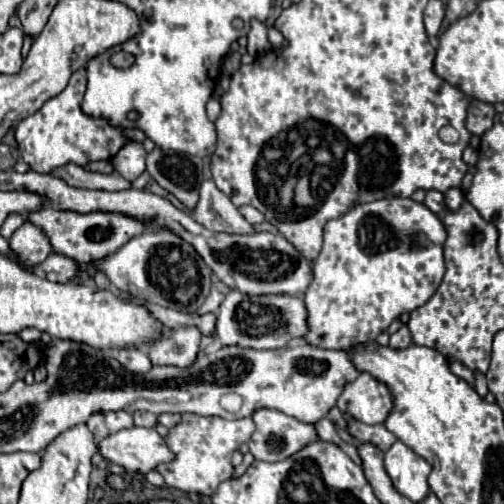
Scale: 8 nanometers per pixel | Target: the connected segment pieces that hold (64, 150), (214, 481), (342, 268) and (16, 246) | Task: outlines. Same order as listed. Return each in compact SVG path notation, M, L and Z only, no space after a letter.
M79 69L71 75L67 87L59 95L49 99L37 113L17 123L15 139L21 149L23 161L29 163L31 171L49 173L65 163L87 165L91 161L111 159L127 143L121 129L111 127L105 119L93 119L81 111L81 99L85 87L87 87L85 71Z
M183 415L183 421L171 429L171 433L165 437L169 443L169 449L175 453L175 459L171 463L163 463L157 467L157 471L163 475L167 487L181 489L187 493L203 493L213 495L217 485L233 475L233 463L231 455L237 451L243 443L249 441L249 435L253 435L253 419L237 419L227 421L223 417L201 417L201 415Z
M407 197L379 199L373 203L355 205L343 217L325 225L325 239L319 259L313 263L313 281L305 291L307 307L307 335L305 343L319 349L355 349L367 347L375 337L385 331L401 313L411 313L425 305L445 275L443 243L445 227L441 219L423 203Z
M25 221L13 233L9 243L11 243L13 253L19 257L19 261L27 263L27 265L41 263L53 251L45 231L41 227L37 227L37 225L33 225L31 221Z

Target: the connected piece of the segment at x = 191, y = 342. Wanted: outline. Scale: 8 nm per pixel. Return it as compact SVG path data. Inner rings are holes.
M179 327L165 331L161 339L149 345L149 357L153 365L189 367L199 355L201 331L197 327Z

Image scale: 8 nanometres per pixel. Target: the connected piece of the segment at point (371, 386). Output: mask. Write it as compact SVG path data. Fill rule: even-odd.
M361 373L355 381L347 383L341 397L337 399L337 407L367 425L383 423L393 409L391 391L385 383L377 381L369 373Z

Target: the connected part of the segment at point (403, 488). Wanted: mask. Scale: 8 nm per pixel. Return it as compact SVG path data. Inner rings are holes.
M395 441L385 451L385 471L389 473L397 491L409 497L413 503L419 503L429 493L427 477L431 473L431 465L403 441Z

